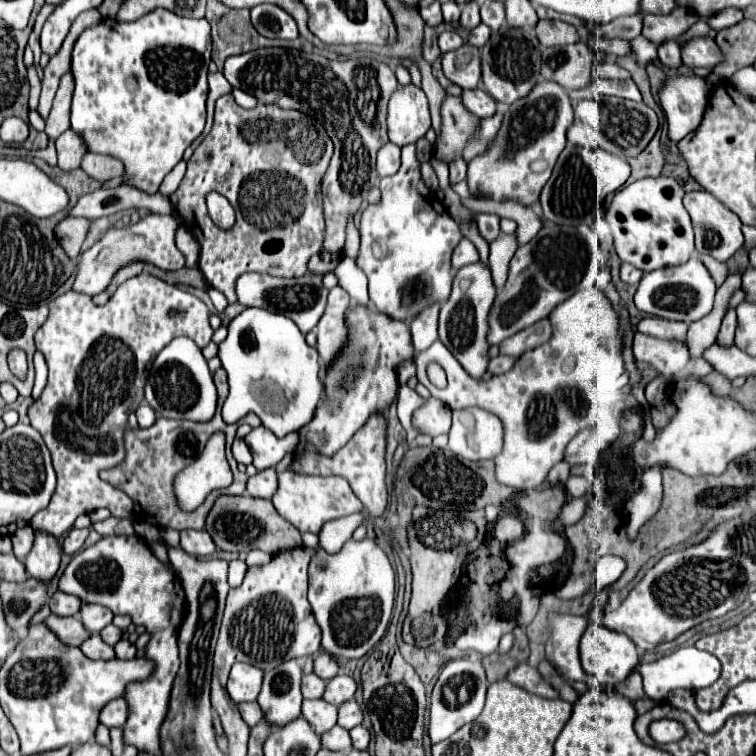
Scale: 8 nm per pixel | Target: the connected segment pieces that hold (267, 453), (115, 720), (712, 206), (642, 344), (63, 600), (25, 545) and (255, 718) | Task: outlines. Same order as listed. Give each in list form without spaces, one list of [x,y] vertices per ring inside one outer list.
[[[256,427],[252,429],[246,437],[244,437],[246,445],[250,447],[252,453],[252,463],[258,471],[274,467],[276,463],[282,461],[282,457],[286,453],[292,451],[292,447],[298,445],[298,433],[288,433],[286,437],[278,439],[274,433],[270,433],[270,429],[266,427]]]
[[[112,699],[108,701],[102,711],[100,711],[100,723],[106,725],[108,729],[112,727],[122,727],[126,723],[126,703],[120,699]]]
[[[708,191],[686,193],[684,207],[692,217],[692,227],[694,227],[694,235],[696,235],[696,251],[700,255],[710,255],[718,261],[728,261],[742,247],[744,237],[742,237],[740,219],[726,205],[722,205],[712,193],[708,193]]]
[[[636,333],[632,349],[636,359],[650,363],[668,381],[676,381],[678,377],[688,375],[706,377],[714,371],[714,367],[708,365],[706,359],[692,359],[686,349],[686,343],[664,341],[644,333]]]
[[[56,591],[50,599],[48,599],[48,607],[54,615],[76,615],[80,609],[82,601],[78,601],[78,597]]]
[[[26,525],[26,527],[22,527],[22,529],[16,529],[16,531],[10,535],[10,539],[12,539],[12,553],[22,561],[22,559],[30,553],[30,545],[32,545],[32,541],[34,541],[32,527]]]
[[[254,701],[254,703],[238,703],[238,711],[240,711],[242,719],[244,719],[250,727],[254,727],[256,723],[262,721],[262,711],[258,709],[258,703],[256,703],[256,701]]]

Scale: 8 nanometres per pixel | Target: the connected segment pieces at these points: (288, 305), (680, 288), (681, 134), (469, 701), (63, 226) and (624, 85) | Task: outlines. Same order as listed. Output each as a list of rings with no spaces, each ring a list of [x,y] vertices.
[[[242,273],[236,279],[236,295],[238,295],[238,303],[242,303],[244,307],[264,307],[272,313],[282,313],[290,317],[298,325],[298,329],[306,335],[316,327],[316,323],[324,313],[328,289],[322,285],[320,275],[310,275],[310,273],[294,279],[282,279],[262,273]]]
[[[690,257],[682,265],[664,267],[664,269],[646,273],[636,289],[634,303],[642,313],[648,313],[648,315],[672,319],[672,321],[694,323],[712,311],[714,293],[716,293],[716,285],[714,285],[714,279],[710,277],[708,269],[704,267],[704,263],[698,257]]]
[[[696,75],[666,79],[664,87],[660,89],[660,103],[668,117],[670,141],[680,141],[692,133],[704,117],[708,105],[706,81]]]
[[[454,659],[446,663],[430,695],[430,709],[428,709],[430,723],[426,731],[430,743],[432,745],[440,743],[448,739],[452,733],[456,733],[462,725],[474,721],[484,709],[486,689],[488,689],[488,681],[482,663],[472,663],[470,659]]]
[[[68,217],[56,226],[55,237],[70,259],[76,259],[80,255],[80,245],[86,237],[88,225],[90,225],[90,221],[86,221],[86,219]]]
[[[594,79],[588,89],[594,95],[616,95],[632,101],[642,101],[642,95],[632,79]]]

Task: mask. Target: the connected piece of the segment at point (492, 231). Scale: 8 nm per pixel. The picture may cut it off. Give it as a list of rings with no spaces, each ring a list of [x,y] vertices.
[[[478,213],[476,223],[488,243],[492,243],[500,235],[500,217],[496,213]]]

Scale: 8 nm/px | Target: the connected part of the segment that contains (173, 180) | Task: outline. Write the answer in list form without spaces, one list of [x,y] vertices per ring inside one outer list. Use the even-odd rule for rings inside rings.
[[[180,161],[180,163],[166,175],[166,179],[162,181],[162,185],[160,185],[158,191],[160,191],[164,197],[170,197],[172,191],[180,185],[180,181],[182,181],[182,177],[184,177],[184,171],[186,171],[186,161]]]

